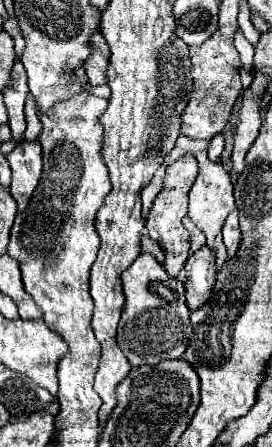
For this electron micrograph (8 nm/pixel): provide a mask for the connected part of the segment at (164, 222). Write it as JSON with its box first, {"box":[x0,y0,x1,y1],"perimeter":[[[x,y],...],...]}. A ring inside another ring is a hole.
{"box":[145,157,197,277],"perimeter":[[[181,157],[173,165],[167,167],[167,177],[163,181],[163,189],[153,201],[153,207],[145,219],[145,229],[153,241],[157,241],[165,253],[163,267],[169,277],[177,277],[179,271],[183,269],[187,257],[189,257],[189,231],[183,227],[181,219],[187,213],[187,193],[197,177],[197,159],[195,157]]]}

